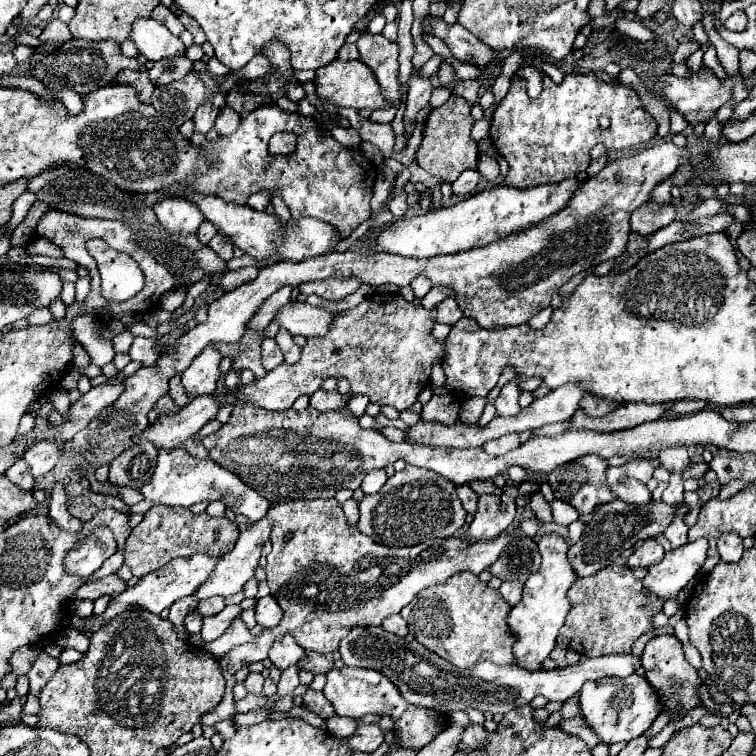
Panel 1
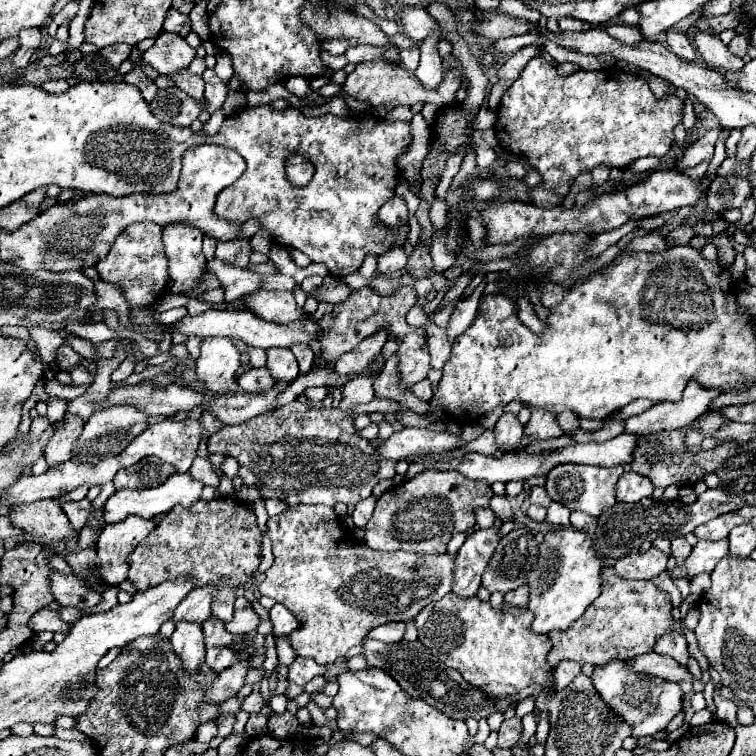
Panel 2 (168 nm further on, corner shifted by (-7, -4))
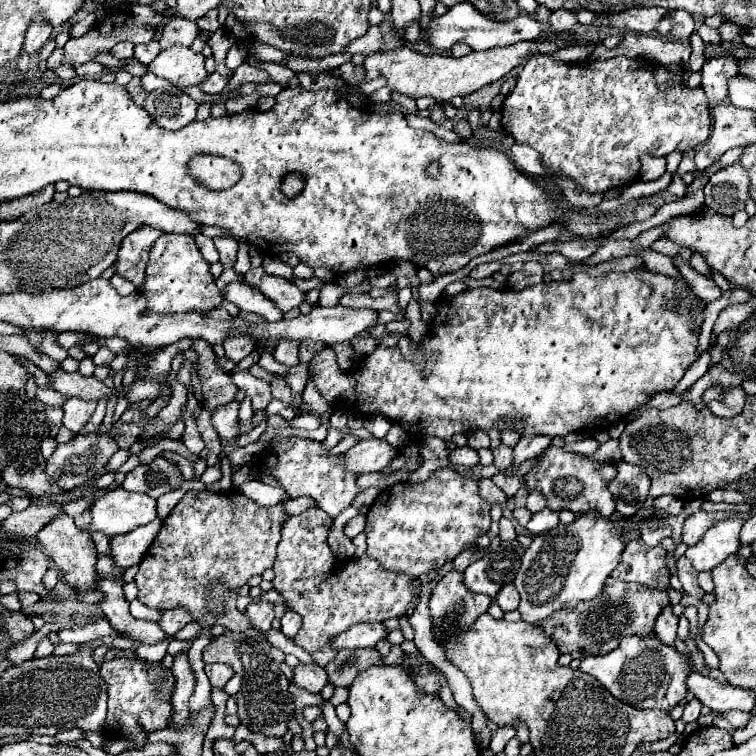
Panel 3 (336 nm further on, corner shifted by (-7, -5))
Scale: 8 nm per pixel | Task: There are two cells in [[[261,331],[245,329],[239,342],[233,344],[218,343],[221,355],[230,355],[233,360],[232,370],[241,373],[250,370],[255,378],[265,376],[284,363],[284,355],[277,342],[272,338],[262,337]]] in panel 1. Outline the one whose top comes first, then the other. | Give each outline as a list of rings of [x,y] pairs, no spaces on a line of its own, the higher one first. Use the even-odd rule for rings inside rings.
[[[247,328],[239,342],[218,343],[218,349],[221,351],[221,355],[232,357],[234,372],[241,373],[243,370],[250,370],[255,378],[261,378],[268,372],[262,364],[261,342],[264,340],[262,336],[261,331]]]
[[[264,338],[261,342],[262,364],[267,371],[274,370],[284,363],[284,355],[277,342],[272,338]]]

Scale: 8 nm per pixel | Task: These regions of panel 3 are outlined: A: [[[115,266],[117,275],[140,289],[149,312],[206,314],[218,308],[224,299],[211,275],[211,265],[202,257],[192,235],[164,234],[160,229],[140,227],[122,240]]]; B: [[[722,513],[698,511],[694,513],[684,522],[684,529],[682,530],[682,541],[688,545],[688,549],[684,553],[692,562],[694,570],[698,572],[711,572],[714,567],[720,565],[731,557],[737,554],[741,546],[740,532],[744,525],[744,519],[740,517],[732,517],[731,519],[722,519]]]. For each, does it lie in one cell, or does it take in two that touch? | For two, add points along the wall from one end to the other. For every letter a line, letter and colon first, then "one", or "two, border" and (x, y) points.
A: two, border (164, 234), (149, 249), (148, 259), (144, 267), (144, 280), (140, 289)
B: two, border (717, 520), (693, 545), (688, 546)

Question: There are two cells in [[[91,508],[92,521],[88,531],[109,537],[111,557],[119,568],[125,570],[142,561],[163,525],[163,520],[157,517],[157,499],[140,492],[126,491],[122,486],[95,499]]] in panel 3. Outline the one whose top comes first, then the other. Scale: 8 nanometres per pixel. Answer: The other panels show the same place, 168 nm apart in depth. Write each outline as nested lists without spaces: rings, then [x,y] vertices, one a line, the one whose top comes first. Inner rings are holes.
[[[122,486],[95,499],[91,508],[92,521],[88,531],[97,531],[109,539],[128,534],[137,527],[147,526],[147,523],[151,523],[157,517],[157,499],[140,492],[126,491]]]
[[[156,517],[154,521],[147,523],[147,526],[137,527],[128,534],[110,539],[111,557],[114,563],[125,570],[134,564],[139,564],[148,553],[162,525],[163,520]]]

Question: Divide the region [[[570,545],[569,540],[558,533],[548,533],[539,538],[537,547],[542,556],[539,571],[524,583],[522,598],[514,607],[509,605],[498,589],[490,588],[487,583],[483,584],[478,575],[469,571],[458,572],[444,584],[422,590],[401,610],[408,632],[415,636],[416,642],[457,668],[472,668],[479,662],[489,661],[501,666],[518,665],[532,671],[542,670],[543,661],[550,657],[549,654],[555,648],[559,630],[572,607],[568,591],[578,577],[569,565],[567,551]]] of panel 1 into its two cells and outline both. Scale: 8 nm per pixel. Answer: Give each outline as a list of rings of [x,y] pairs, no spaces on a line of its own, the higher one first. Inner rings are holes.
[[[558,533],[545,534],[537,542],[542,556],[539,571],[524,583],[522,598],[512,607],[508,616],[508,626],[516,636],[512,650],[516,656],[516,665],[521,668],[532,671],[542,670],[543,661],[550,657],[559,630],[571,611],[572,604],[568,598],[568,591],[578,577],[569,565],[567,551],[570,545],[569,540]]]
[[[469,571],[458,572],[444,584],[422,590],[401,610],[401,617],[405,619],[408,632],[415,636],[416,642],[457,668],[472,668],[483,661],[501,666],[516,665],[516,656],[512,650],[516,636],[508,626],[508,616],[512,606],[501,596],[498,589],[490,588],[487,583],[483,584],[477,576]]]

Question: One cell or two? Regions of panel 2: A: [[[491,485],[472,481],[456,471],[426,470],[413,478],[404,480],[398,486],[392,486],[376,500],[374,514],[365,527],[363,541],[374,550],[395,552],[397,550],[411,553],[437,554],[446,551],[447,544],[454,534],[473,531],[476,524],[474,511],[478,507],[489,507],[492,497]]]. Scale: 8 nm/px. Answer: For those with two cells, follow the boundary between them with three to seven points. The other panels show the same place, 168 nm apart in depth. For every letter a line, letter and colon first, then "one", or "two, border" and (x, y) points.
A: one

